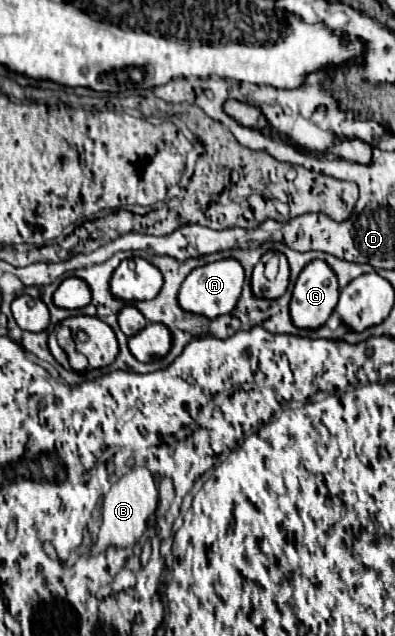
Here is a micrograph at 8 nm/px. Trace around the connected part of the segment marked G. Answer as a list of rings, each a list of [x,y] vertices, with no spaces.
[[[311,261],[297,277],[291,297],[291,319],[301,329],[317,329],[325,325],[337,301],[337,275],[325,261]]]

